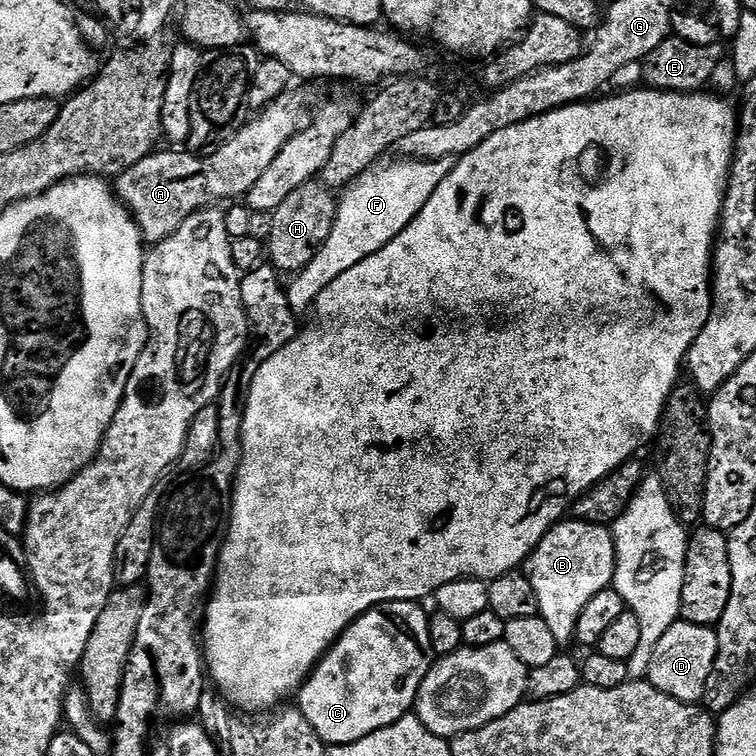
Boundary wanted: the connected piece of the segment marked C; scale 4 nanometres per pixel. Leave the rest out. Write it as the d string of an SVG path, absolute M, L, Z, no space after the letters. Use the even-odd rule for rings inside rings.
M392 600L359 616L329 648L298 693L300 713L314 726L325 745L358 742L358 738L366 738L366 734L374 734L374 730L382 730L413 711L418 690L434 663L428 618L419 603Z

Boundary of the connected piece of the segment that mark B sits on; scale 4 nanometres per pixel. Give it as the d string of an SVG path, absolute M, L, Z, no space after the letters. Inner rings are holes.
M565 518L555 524L538 542L538 546L529 554L522 565L524 575L530 578L530 586L534 586L534 594L538 594L538 610L546 626L554 633L557 645L572 644L576 638L578 616L594 598L594 594L602 594L602 590L613 587L616 579L616 547L611 527L603 524L591 524L575 518Z

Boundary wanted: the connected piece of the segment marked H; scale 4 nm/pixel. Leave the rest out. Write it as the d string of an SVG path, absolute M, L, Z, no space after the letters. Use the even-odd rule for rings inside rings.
M319 182L303 184L291 192L282 206L271 212L273 226L266 241L266 256L272 267L281 274L298 274L310 266L310 262L314 262L314 254L318 254L326 238L330 238L337 207L338 200L333 189L325 188Z

